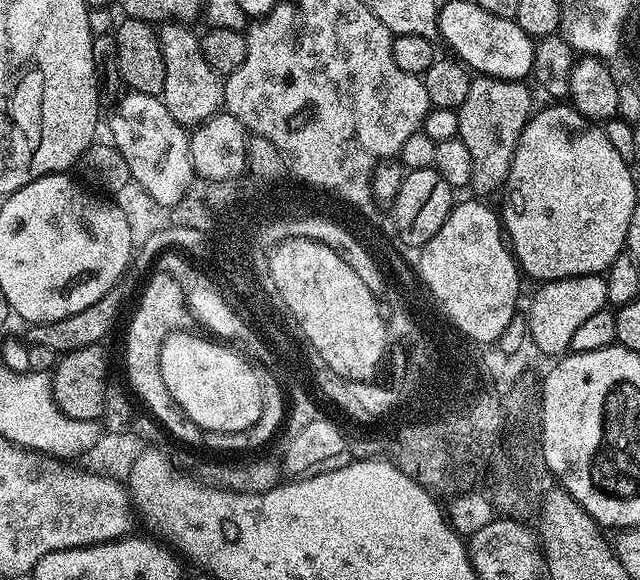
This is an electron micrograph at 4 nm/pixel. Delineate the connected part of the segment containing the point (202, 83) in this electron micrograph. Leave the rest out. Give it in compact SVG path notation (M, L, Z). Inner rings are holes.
M168 20L157 30L161 52L165 56L165 88L161 97L165 108L169 108L169 116L184 128L194 128L224 109L224 79L209 68L209 60L205 60L205 52L201 52L200 35L194 34L191 28L188 23Z

